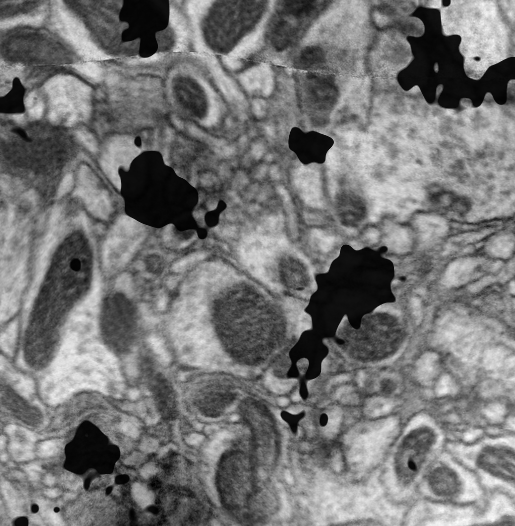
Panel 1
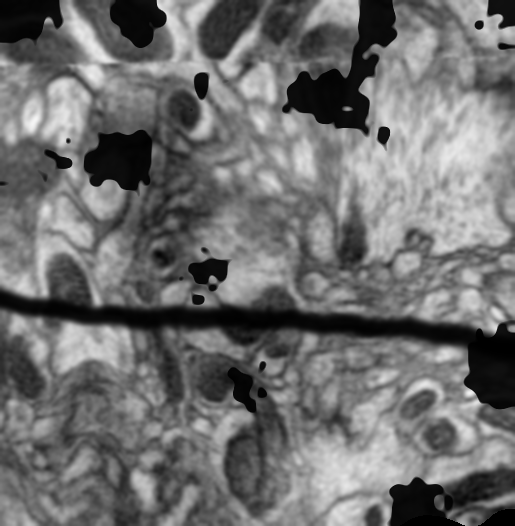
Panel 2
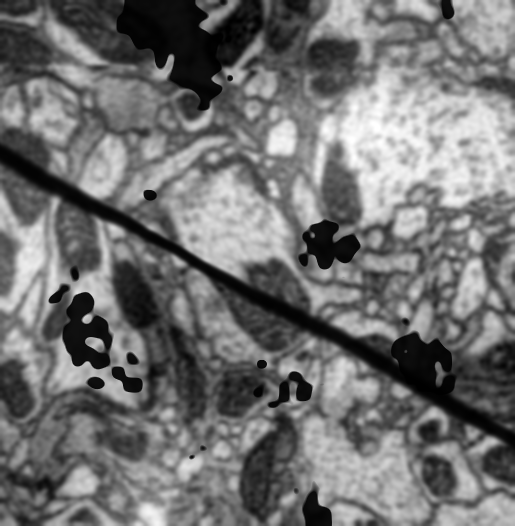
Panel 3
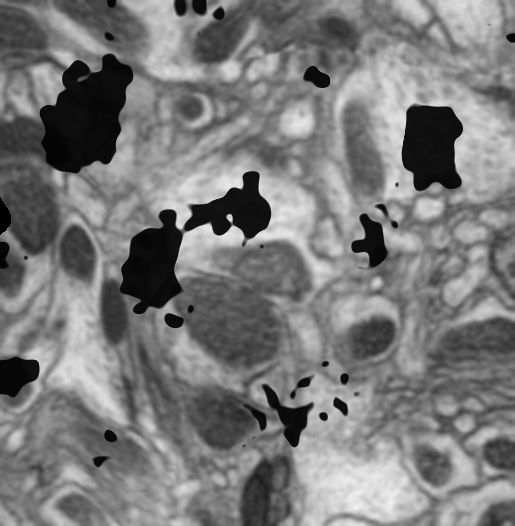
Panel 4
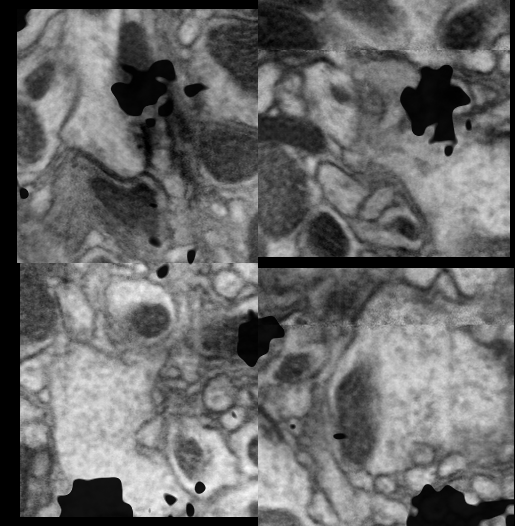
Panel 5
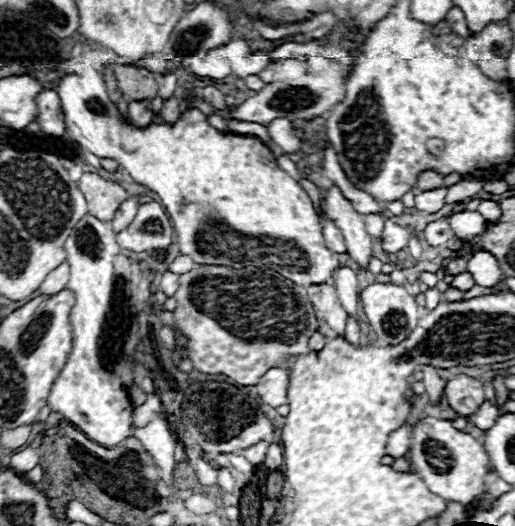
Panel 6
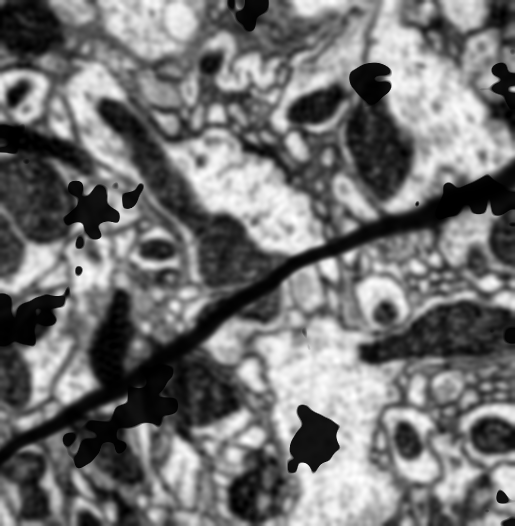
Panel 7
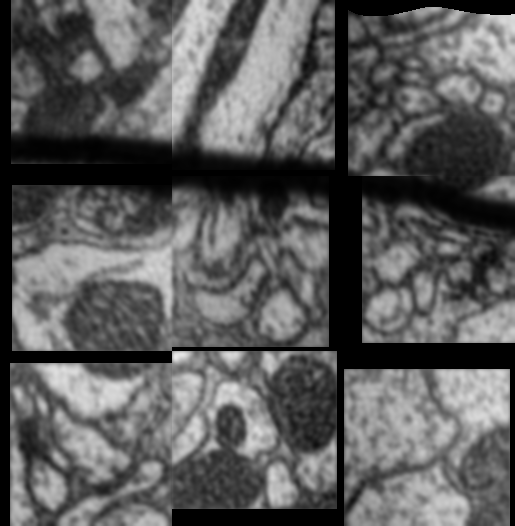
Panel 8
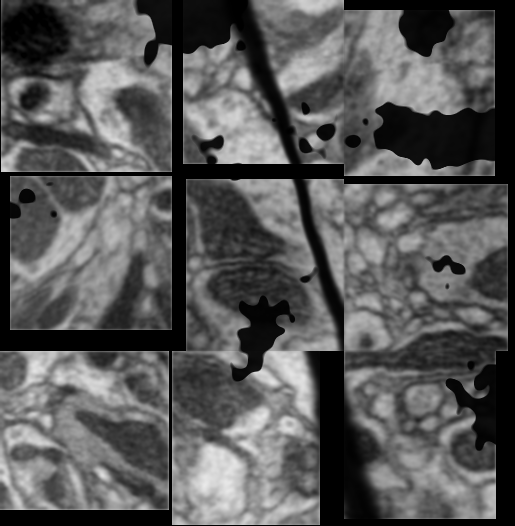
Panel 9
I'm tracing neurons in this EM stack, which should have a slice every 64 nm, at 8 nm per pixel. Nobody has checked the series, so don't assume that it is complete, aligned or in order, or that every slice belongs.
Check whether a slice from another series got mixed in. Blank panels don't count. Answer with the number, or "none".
8

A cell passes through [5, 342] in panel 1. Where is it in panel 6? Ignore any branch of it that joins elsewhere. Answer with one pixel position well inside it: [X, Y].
[58, 279]

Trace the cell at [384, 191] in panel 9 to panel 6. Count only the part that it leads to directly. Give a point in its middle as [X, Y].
[429, 181]

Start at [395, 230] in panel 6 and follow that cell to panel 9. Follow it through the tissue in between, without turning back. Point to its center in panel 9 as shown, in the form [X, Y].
[356, 265]

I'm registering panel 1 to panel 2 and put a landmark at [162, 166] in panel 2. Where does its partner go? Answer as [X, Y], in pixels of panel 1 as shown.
[180, 149]

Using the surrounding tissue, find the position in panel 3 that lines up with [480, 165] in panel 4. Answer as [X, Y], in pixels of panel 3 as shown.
[465, 161]

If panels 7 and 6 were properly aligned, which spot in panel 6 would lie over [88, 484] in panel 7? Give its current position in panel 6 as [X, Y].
[93, 516]

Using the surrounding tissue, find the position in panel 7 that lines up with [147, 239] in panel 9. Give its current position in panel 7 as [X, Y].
[130, 283]

